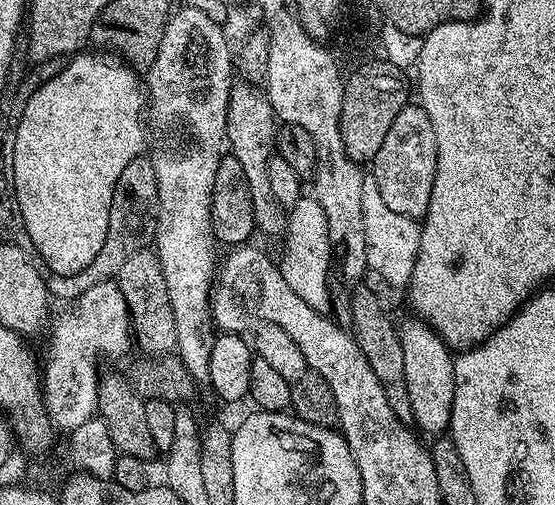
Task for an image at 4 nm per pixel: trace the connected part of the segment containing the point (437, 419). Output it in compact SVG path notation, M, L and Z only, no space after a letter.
M413 321L404 323L398 330L398 339L404 348L404 384L408 388L410 418L419 431L442 436L450 428L450 409L456 392L455 355L434 330Z

